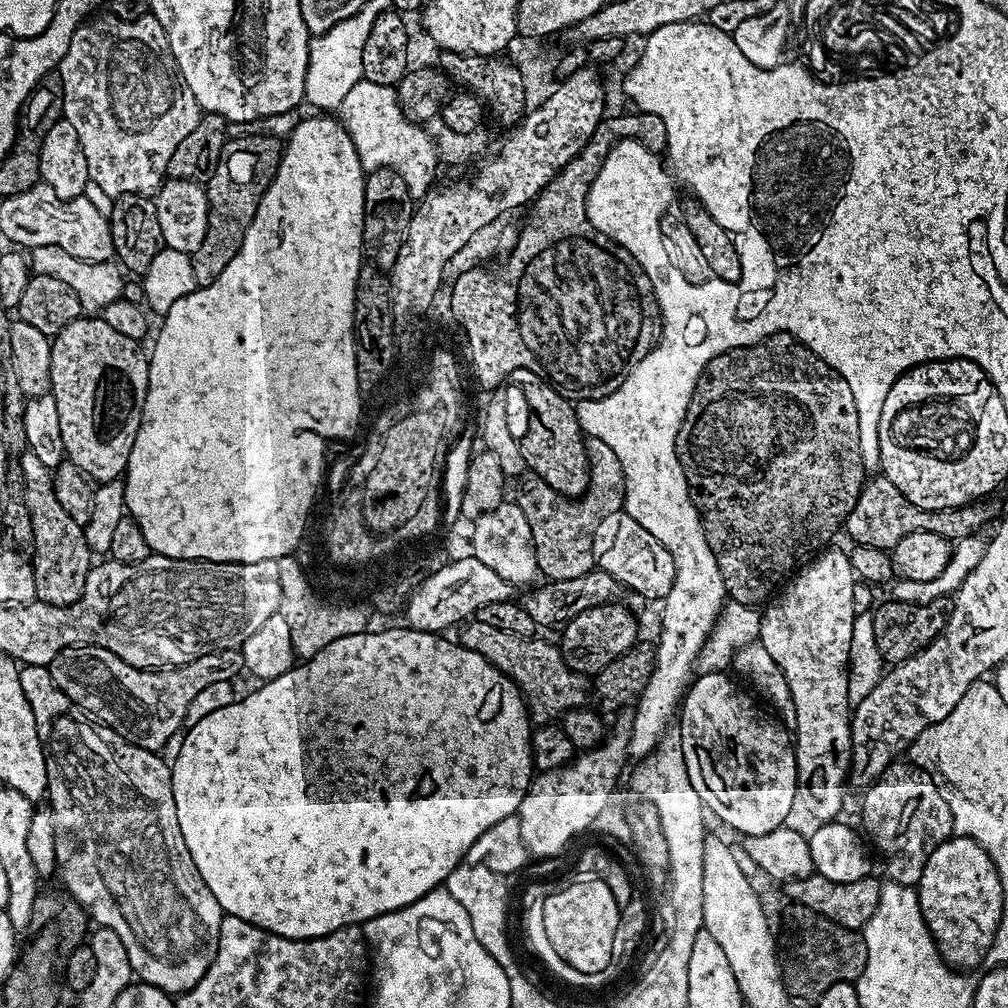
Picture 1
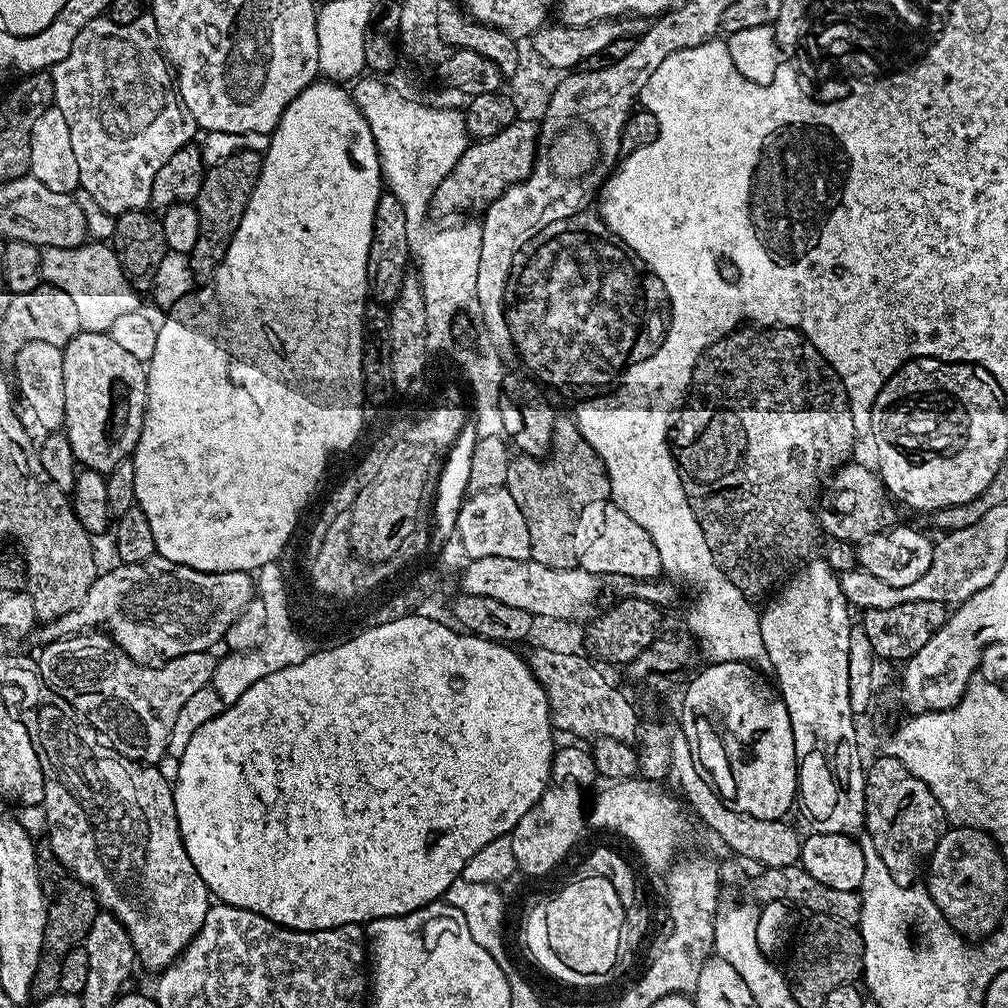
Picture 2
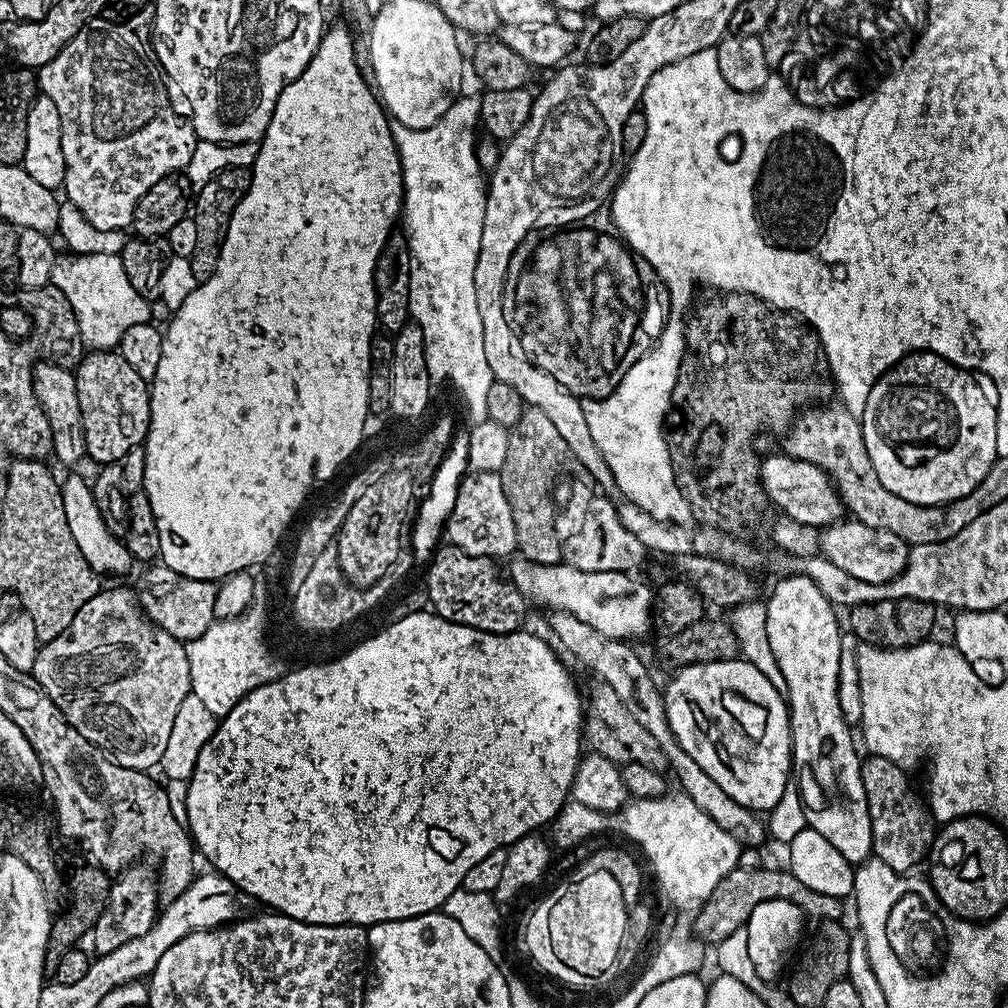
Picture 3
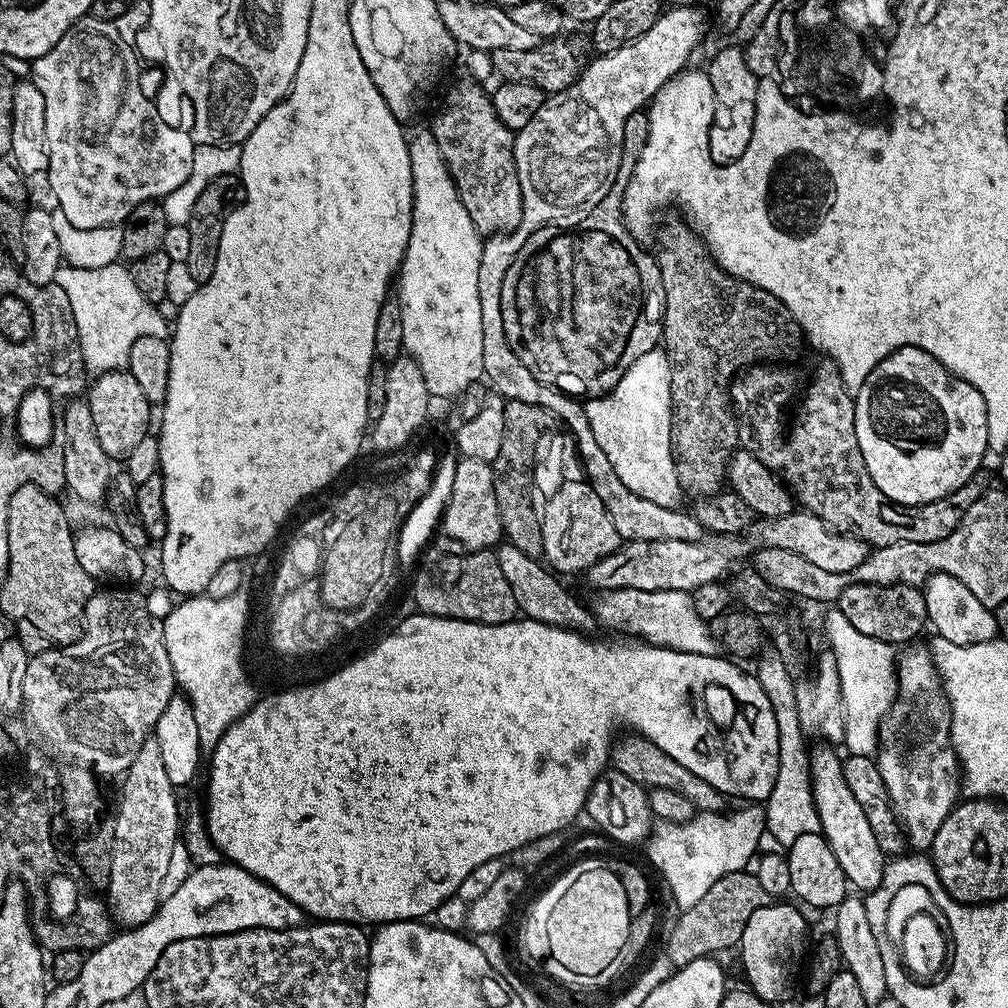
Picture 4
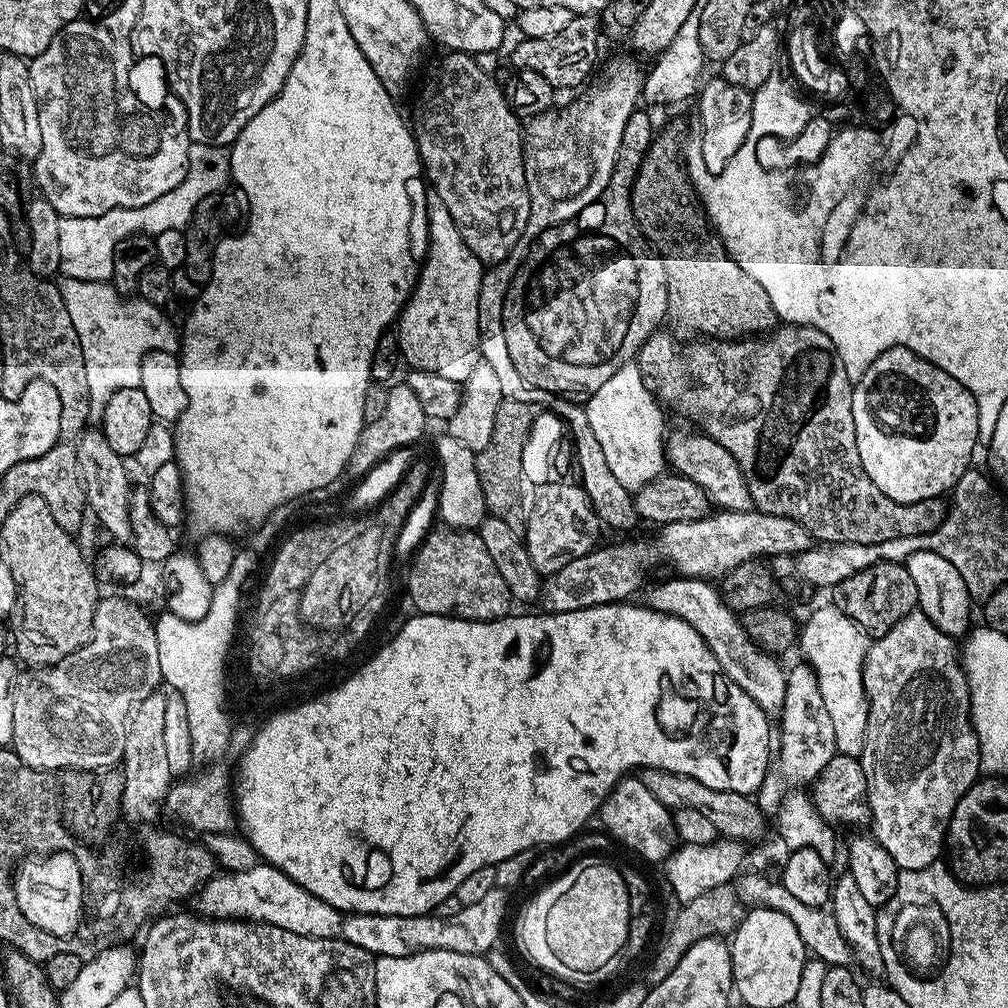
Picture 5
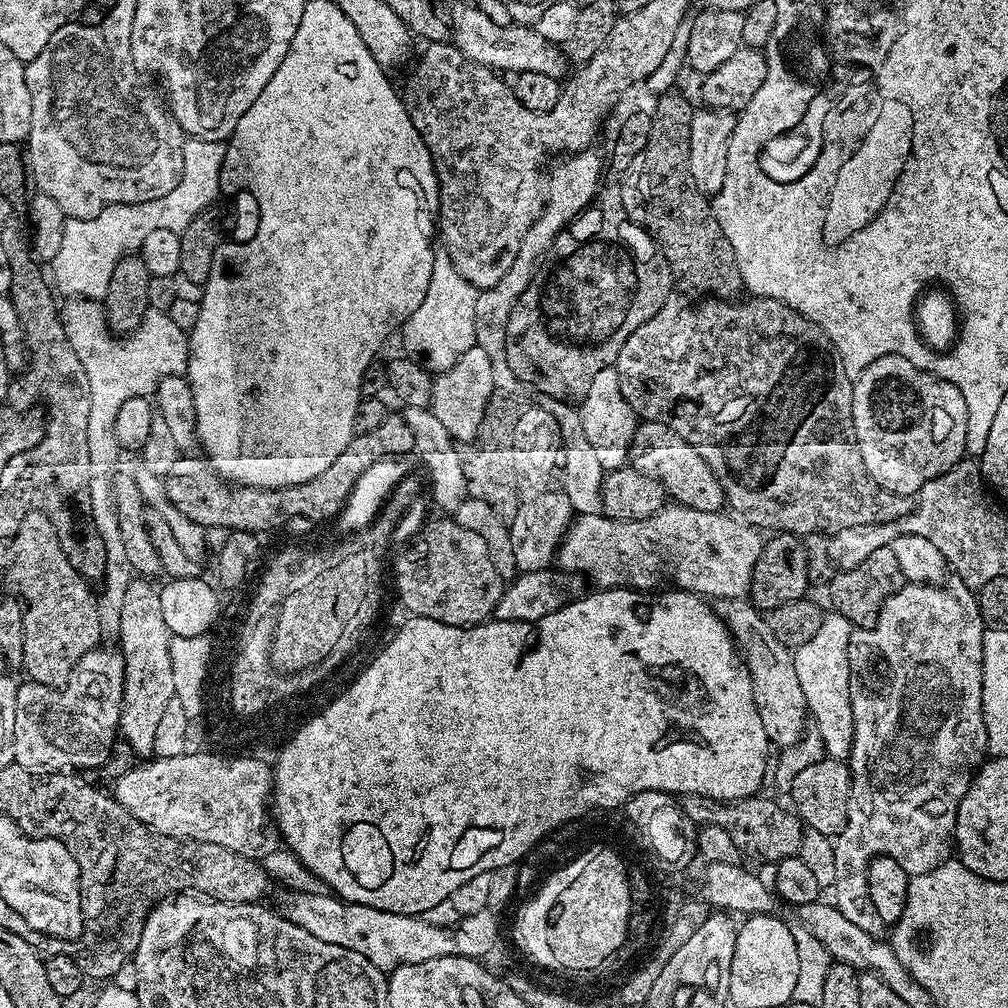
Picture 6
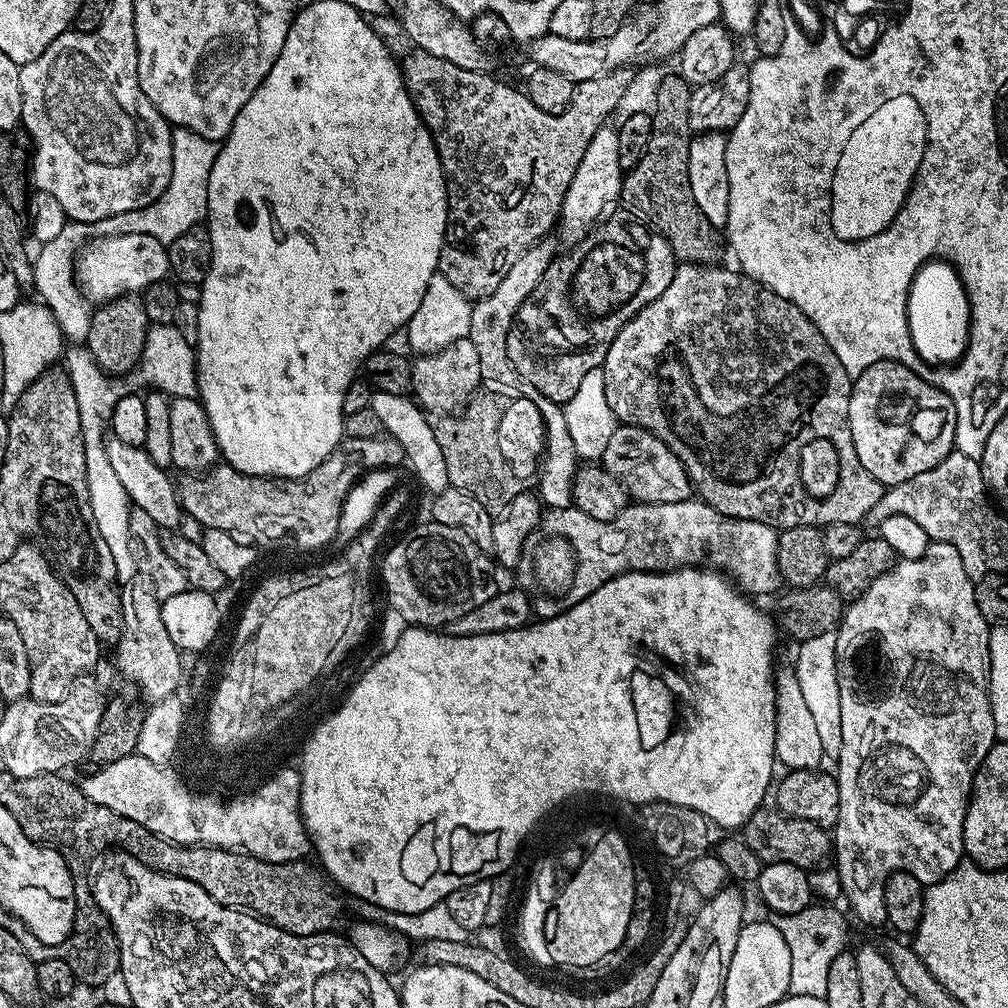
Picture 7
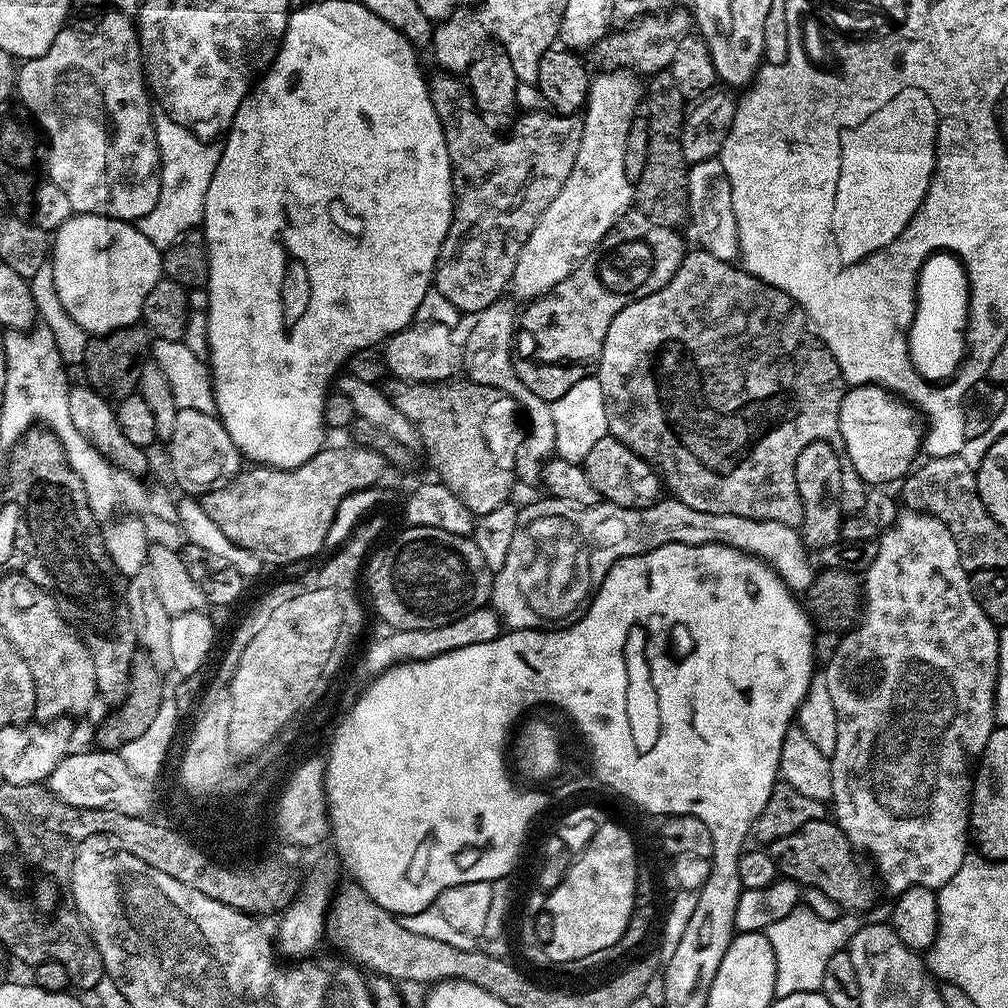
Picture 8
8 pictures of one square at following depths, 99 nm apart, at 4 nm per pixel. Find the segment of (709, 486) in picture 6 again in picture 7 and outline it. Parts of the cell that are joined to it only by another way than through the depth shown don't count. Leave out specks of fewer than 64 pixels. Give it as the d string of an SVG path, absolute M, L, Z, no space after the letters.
M633 424L618 426L606 442L602 466L623 486L633 501L642 504L665 504L666 502L686 502L693 499L692 479L684 464L652 432Z

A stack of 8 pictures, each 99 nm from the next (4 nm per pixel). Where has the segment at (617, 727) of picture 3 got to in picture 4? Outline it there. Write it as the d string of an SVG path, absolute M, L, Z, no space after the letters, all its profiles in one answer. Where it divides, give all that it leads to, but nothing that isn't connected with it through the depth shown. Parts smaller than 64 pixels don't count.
M639 734L624 735L628 736L621 735L612 745L610 760L615 771L626 774L626 778L634 778L636 784L642 784L648 790L654 788L675 790L676 793L682 794L682 798L690 798L690 802L694 802L694 806L701 812L723 813L725 811L726 797L723 792L716 789L715 784L698 778L698 774L694 774L691 768L678 766L678 762L674 762L670 754L658 750L658 746L654 746L652 740Z

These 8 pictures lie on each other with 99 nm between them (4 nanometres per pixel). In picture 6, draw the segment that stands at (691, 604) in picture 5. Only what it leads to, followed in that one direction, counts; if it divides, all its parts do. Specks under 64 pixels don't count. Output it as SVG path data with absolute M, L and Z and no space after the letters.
M717 599L714 611L731 632L732 642L744 661L744 667L752 675L752 693L756 698L758 718L762 718L762 730L766 730L769 741L777 749L794 746L809 727L810 711L794 670L793 649L782 646L782 642L774 638L774 630L770 630L765 613L747 599Z

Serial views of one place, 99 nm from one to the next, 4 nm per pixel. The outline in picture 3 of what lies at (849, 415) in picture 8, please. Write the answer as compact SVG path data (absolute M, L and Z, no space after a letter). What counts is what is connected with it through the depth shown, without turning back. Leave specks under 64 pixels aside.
M909 352L903 360L899 360L893 368L876 380L876 385L872 387L866 398L864 412L858 418L866 442L866 450L870 454L872 469L878 474L882 486L886 486L886 490L890 490L890 494L898 494L898 498L915 504L949 504L952 500L970 494L974 490L974 486L978 486L978 482L982 482L982 478L986 478L990 466L998 455L996 447L998 446L999 403L996 387L990 383L987 376L979 375L967 368L960 368L957 364L951 364L933 352Z

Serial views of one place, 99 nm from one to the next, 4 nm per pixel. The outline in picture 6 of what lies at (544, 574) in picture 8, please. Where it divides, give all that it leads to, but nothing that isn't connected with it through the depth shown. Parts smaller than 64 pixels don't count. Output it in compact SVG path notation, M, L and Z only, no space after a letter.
M666 506L658 514L654 514L645 520L611 520L609 516L582 516L577 515L573 519L572 524L568 527L568 533L564 536L564 541L560 544L560 551L558 553L558 564L561 564L563 571L568 574L572 572L585 572L586 575L592 576L592 580L597 589L603 590L606 588L635 588L637 590L656 590L661 586L675 586L677 589L685 592L695 592L704 598L721 598L724 600L738 600L748 595L748 587L752 581L754 574L754 566L758 562L758 558L762 554L764 545L766 543L765 537L752 525L744 523L743 520L737 518L735 515L727 514L724 516L723 511L707 512L706 510L694 510L693 508L686 508L683 506Z

